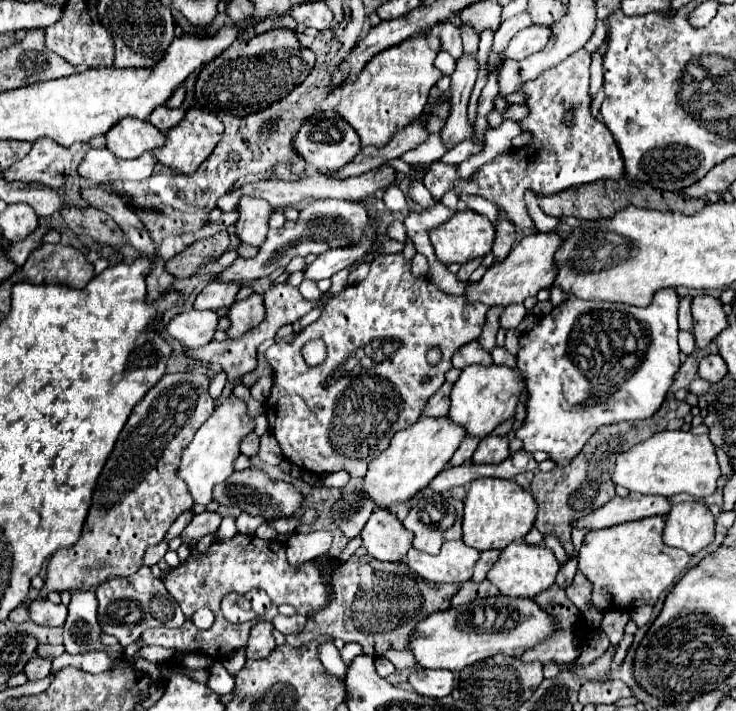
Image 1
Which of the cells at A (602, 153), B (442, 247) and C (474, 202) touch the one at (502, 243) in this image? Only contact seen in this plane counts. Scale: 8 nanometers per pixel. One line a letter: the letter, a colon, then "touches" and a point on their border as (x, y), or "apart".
A: touches (508, 217)
B: touches (494, 237)
C: touches (498, 216)

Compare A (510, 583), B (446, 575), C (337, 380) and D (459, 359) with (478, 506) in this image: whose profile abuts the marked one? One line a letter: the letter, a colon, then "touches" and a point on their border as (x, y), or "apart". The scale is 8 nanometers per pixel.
A: touches (510, 542)
B: touches (470, 546)
C: apart
D: apart

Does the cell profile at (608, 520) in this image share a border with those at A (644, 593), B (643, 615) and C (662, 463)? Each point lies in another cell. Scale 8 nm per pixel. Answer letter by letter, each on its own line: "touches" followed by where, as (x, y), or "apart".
A: touches (641, 518)
B: apart
C: touches (648, 494)

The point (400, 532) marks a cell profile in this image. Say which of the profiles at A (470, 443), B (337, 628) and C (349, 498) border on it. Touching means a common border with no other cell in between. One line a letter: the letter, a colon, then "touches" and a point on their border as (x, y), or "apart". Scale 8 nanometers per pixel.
A: apart
B: touches (384, 560)
C: touches (366, 521)

